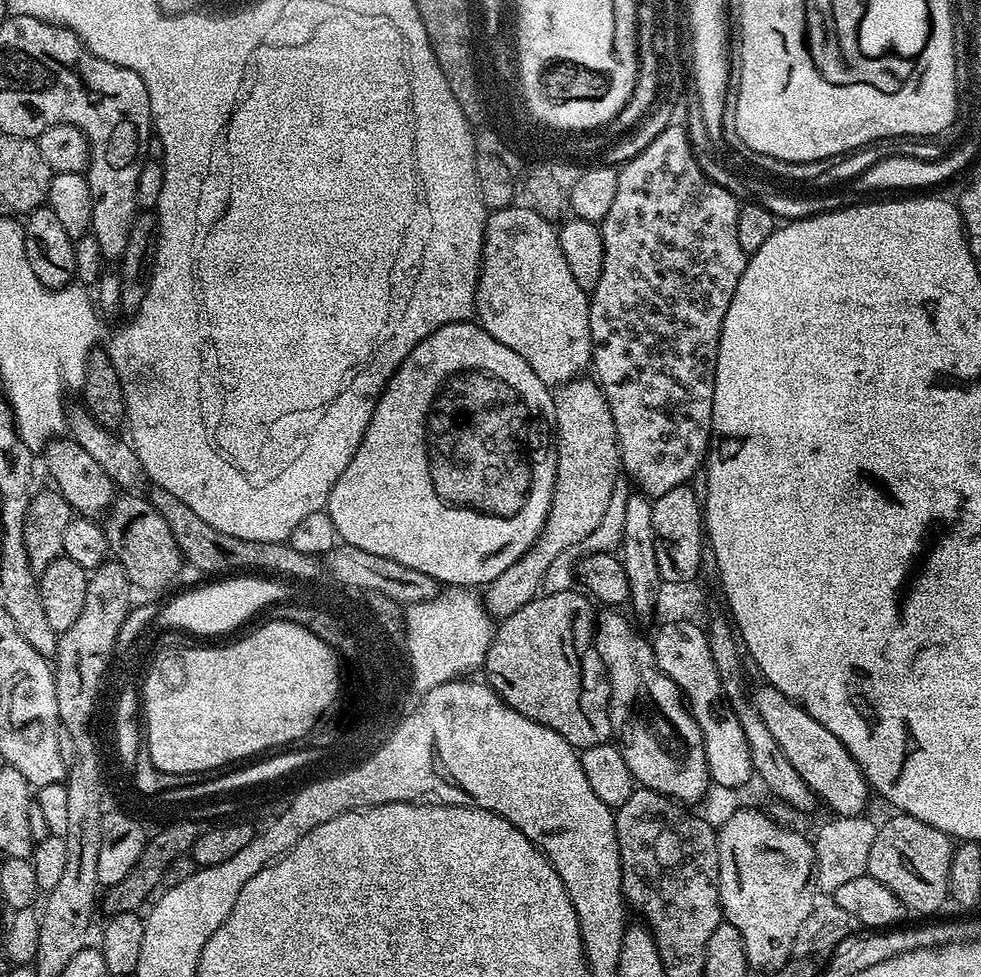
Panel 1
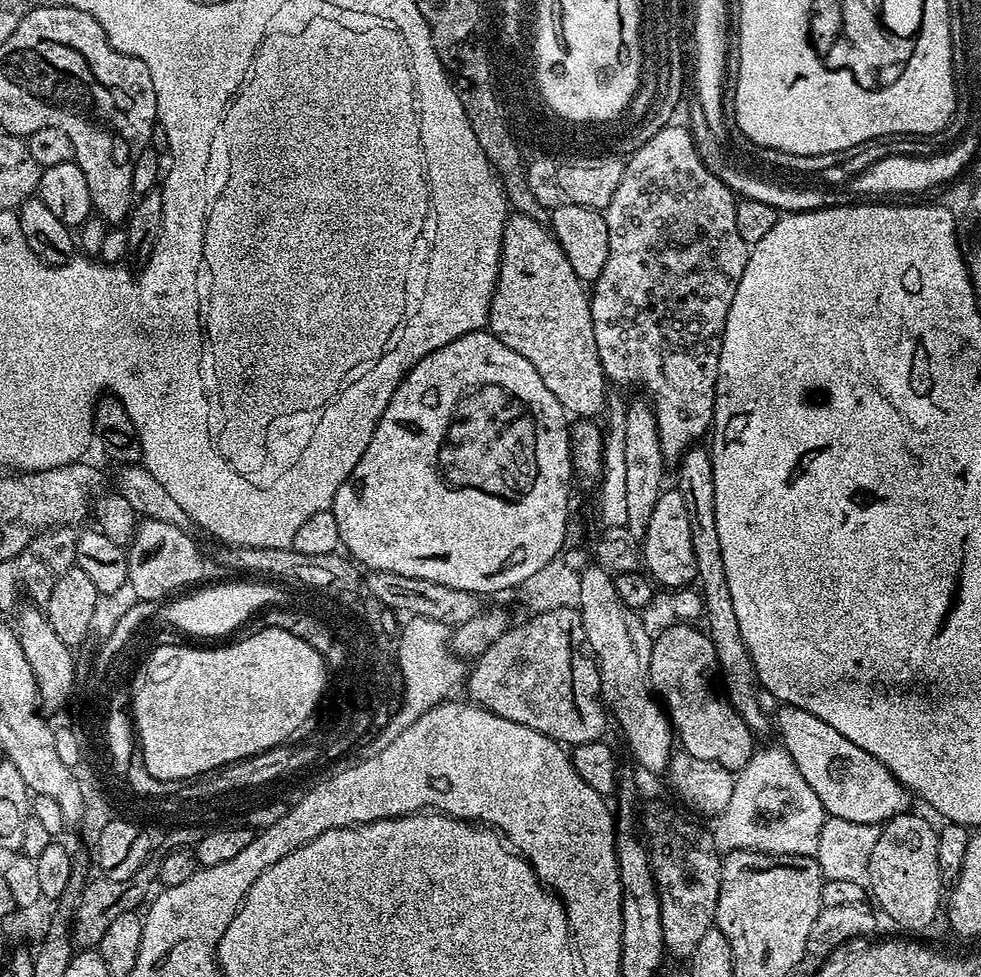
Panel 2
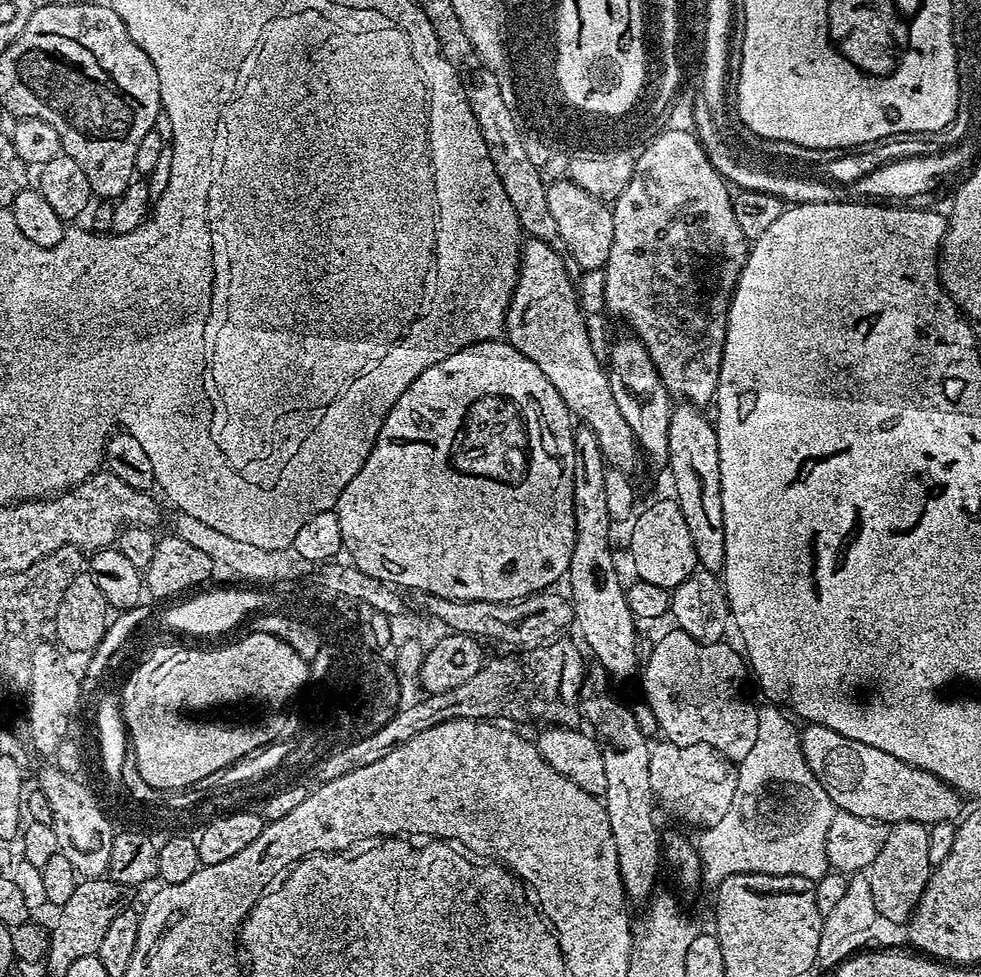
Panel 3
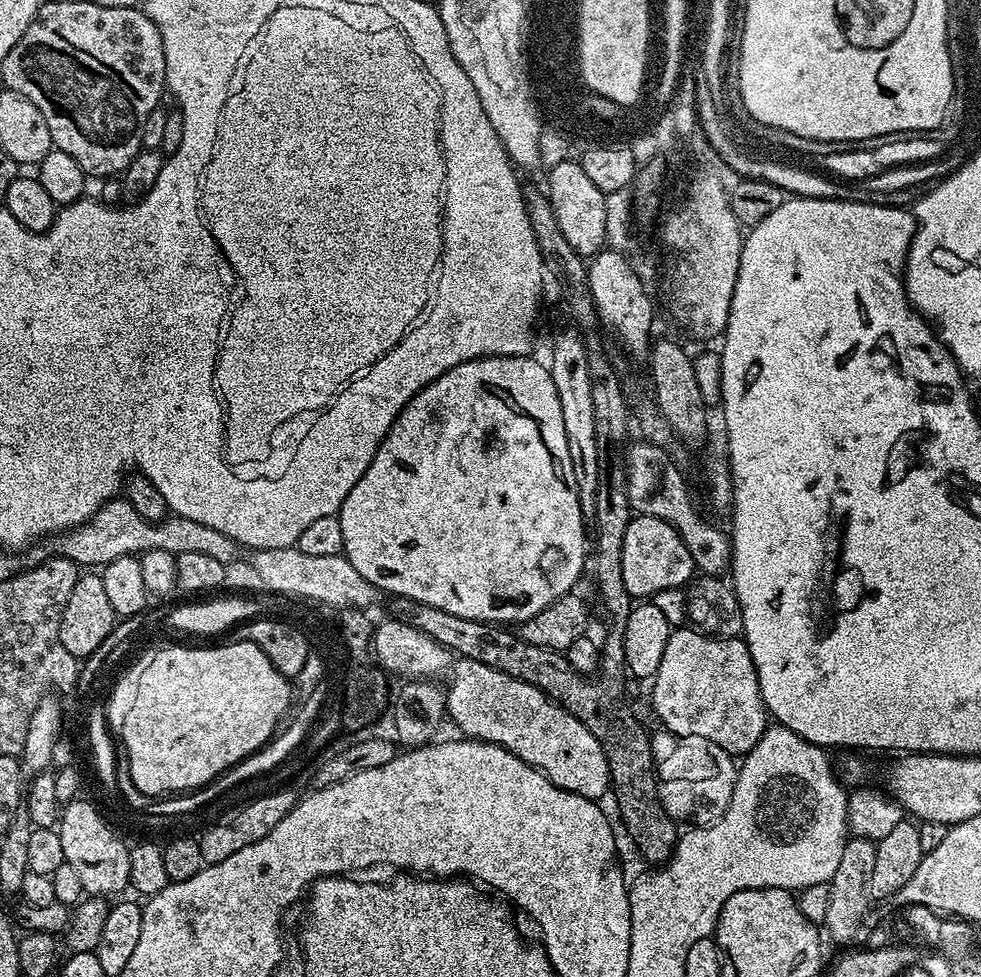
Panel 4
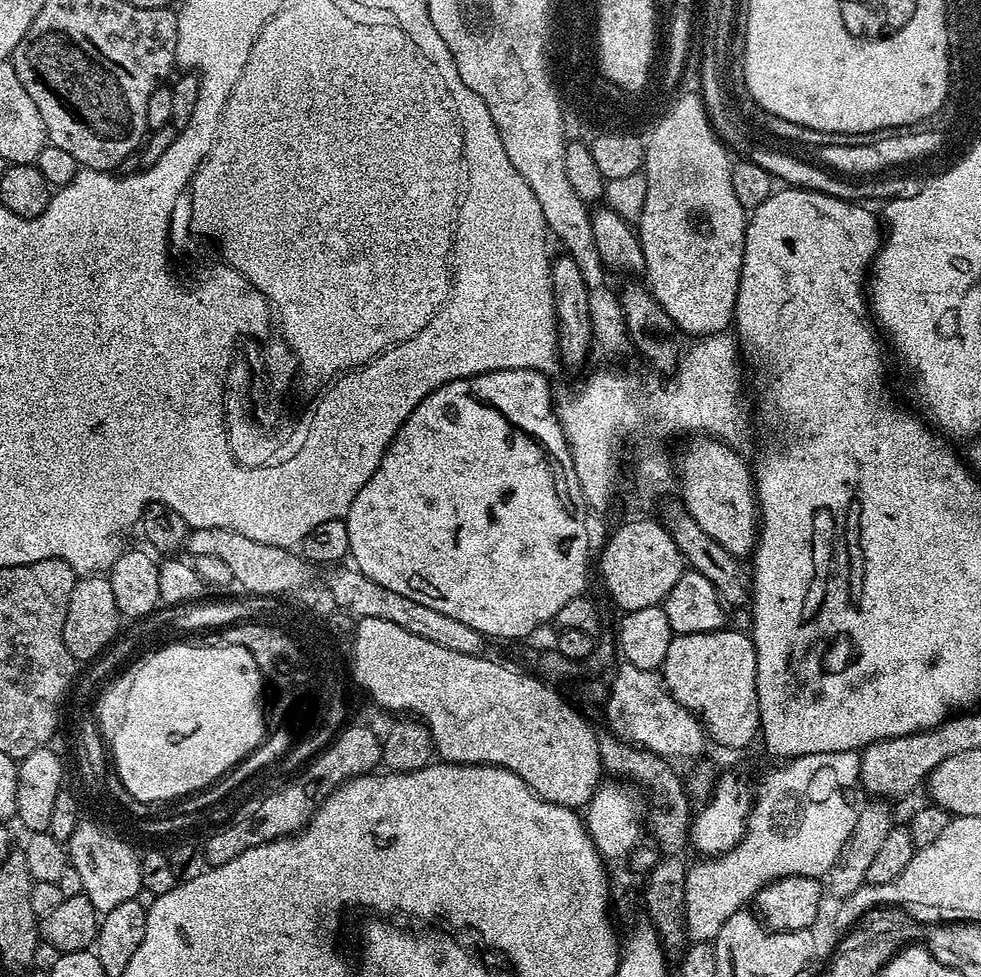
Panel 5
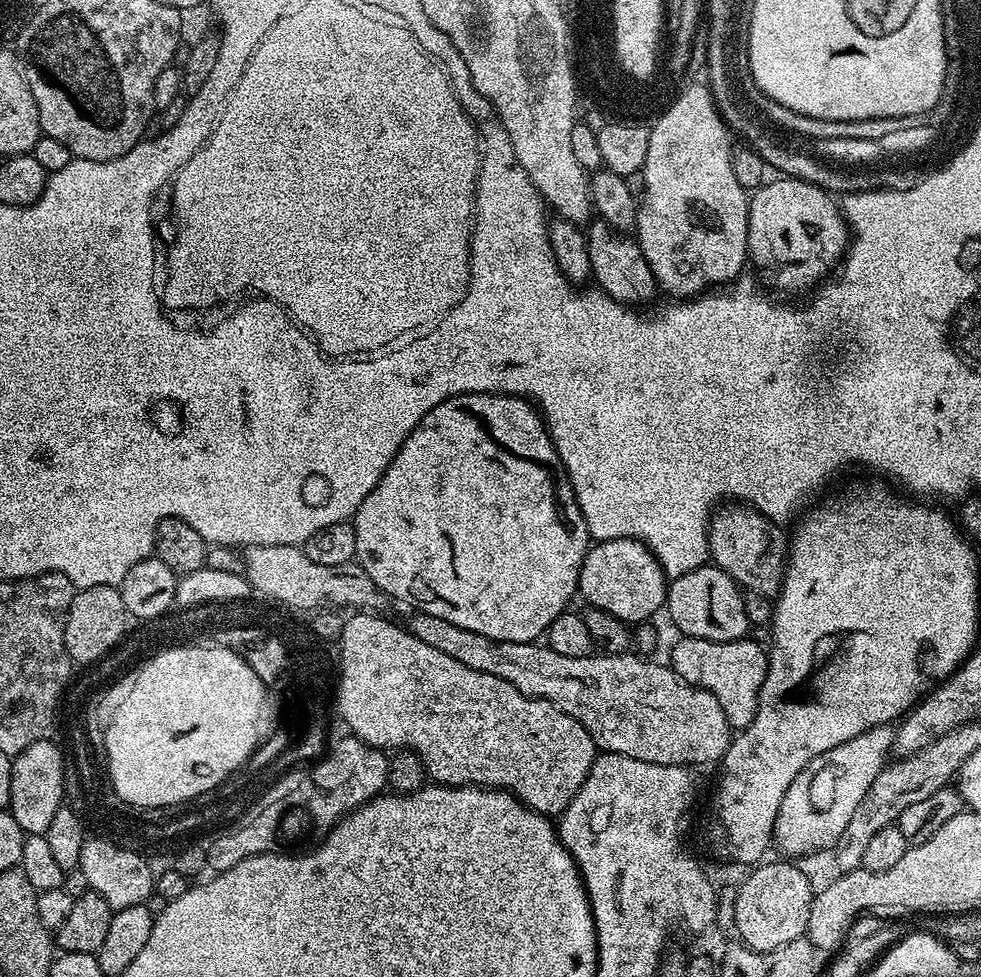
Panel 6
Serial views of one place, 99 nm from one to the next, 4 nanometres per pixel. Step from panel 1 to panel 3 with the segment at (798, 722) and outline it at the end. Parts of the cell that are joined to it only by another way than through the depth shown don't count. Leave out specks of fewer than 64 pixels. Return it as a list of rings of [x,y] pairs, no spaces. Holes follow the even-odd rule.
[[[805,723],[800,728],[800,745],[814,778],[822,782],[822,790],[830,794],[841,812],[889,826],[898,822],[931,826],[943,820],[955,821],[961,815],[962,796],[955,788],[925,768],[910,766],[902,758],[894,758],[894,754],[866,746],[866,742],[854,742],[838,734],[838,730],[830,730],[830,726]]]

